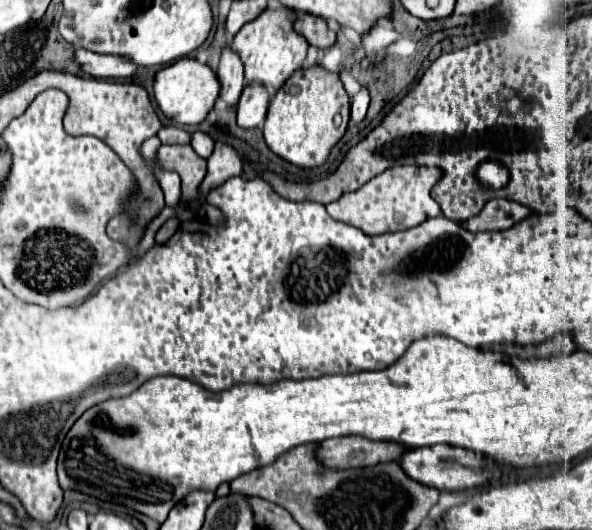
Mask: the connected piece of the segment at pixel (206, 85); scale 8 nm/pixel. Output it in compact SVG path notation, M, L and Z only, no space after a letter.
M181 58L157 72L153 94L167 118L173 118L177 124L199 124L205 120L219 96L219 78L207 64L201 64L195 58Z

